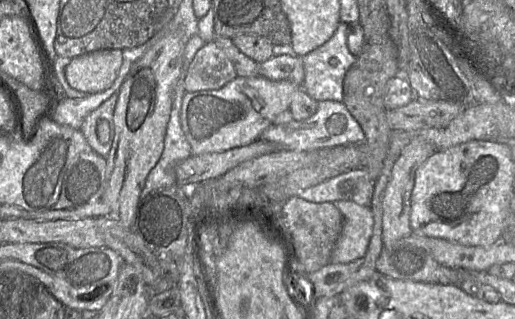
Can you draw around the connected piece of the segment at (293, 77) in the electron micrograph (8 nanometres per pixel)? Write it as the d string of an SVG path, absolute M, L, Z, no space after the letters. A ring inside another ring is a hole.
M273 55L268 60L258 63L258 75L273 81L287 80L302 85L304 67L302 58L290 55Z

